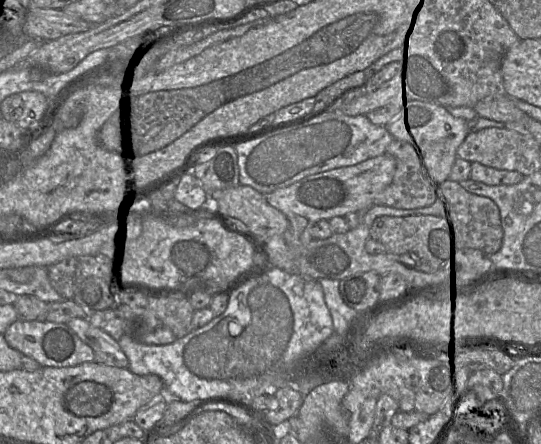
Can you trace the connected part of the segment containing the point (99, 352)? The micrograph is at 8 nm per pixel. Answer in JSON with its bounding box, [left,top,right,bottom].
[68,318,129,368]

